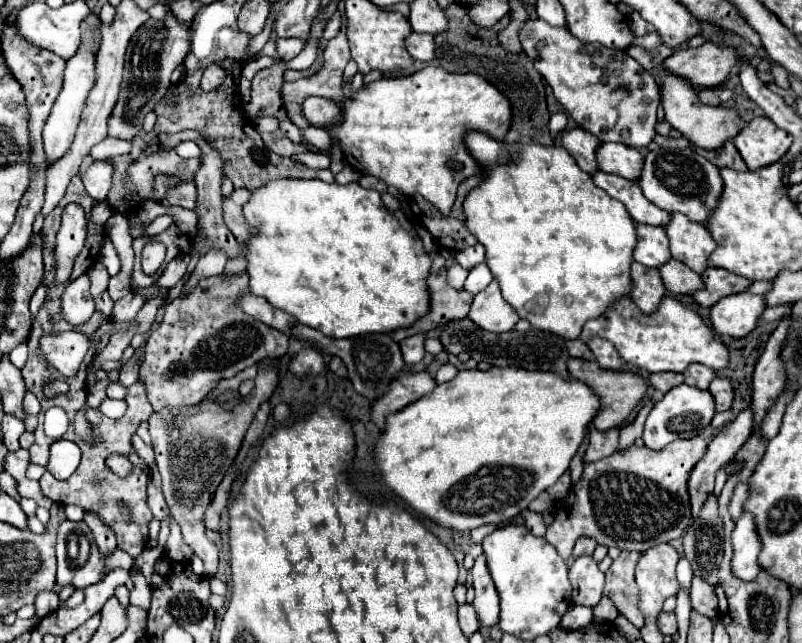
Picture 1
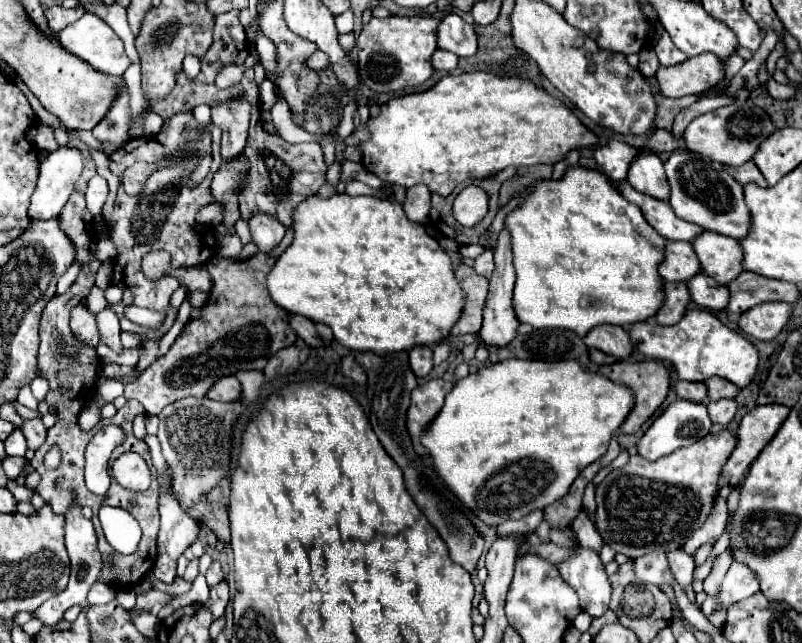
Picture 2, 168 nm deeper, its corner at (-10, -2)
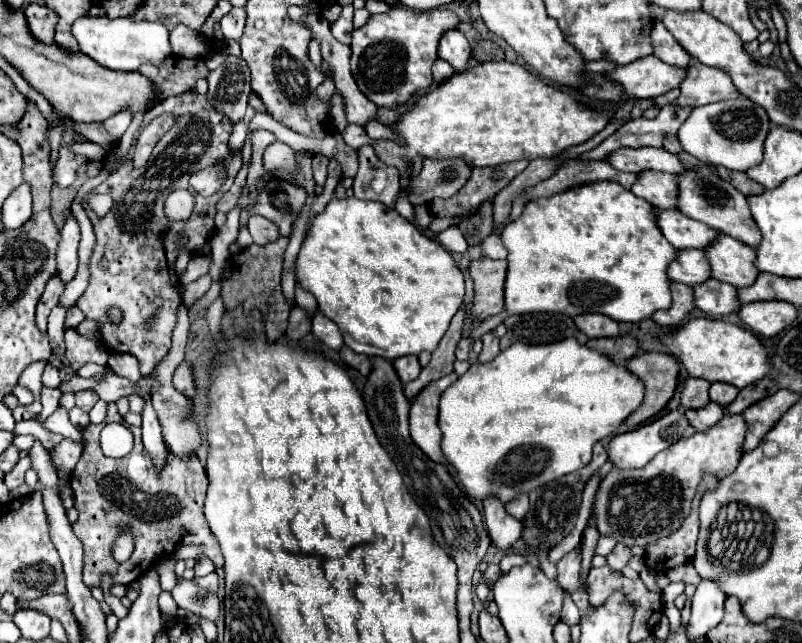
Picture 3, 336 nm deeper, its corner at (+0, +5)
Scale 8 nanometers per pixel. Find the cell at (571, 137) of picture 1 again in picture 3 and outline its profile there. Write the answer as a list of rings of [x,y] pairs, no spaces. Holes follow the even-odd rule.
[[[619,148],[611,152],[605,160],[613,168],[621,172],[643,172],[643,170],[659,170],[659,172],[677,172],[681,162],[675,154],[667,152],[665,148]]]

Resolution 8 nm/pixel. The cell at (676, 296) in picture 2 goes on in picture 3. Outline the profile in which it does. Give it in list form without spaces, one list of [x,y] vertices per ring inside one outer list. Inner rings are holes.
[[[671,282],[671,294],[673,294],[673,302],[669,310],[657,310],[651,318],[659,324],[659,326],[681,326],[681,322],[685,320],[685,316],[693,310],[693,288],[679,284],[679,282]]]

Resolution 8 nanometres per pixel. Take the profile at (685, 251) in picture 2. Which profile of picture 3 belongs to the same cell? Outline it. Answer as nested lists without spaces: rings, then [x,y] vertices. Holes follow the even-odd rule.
[[[683,248],[683,250],[677,250],[673,264],[669,264],[667,268],[667,276],[669,280],[693,286],[709,278],[709,264],[701,250]]]

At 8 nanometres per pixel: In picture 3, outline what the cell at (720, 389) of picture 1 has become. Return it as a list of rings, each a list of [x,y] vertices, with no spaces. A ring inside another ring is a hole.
[[[711,402],[697,410],[685,410],[685,416],[689,418],[691,426],[697,428],[697,432],[699,432],[699,430],[707,430],[713,424],[717,424],[723,418],[723,408],[717,402]]]

